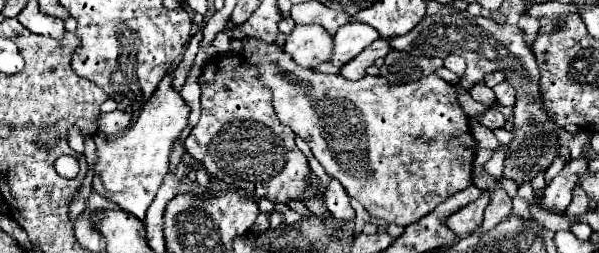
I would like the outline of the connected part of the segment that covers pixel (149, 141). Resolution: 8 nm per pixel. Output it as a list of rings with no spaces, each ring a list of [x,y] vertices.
[[[177,65],[163,77],[153,97],[141,109],[133,127],[125,129],[123,135],[117,137],[105,137],[103,133],[95,135],[97,161],[92,187],[137,219],[145,219],[145,211],[153,203],[157,189],[163,185],[163,177],[169,173],[169,155],[173,151],[173,143],[189,123],[191,109],[179,91],[173,89],[175,69]]]

